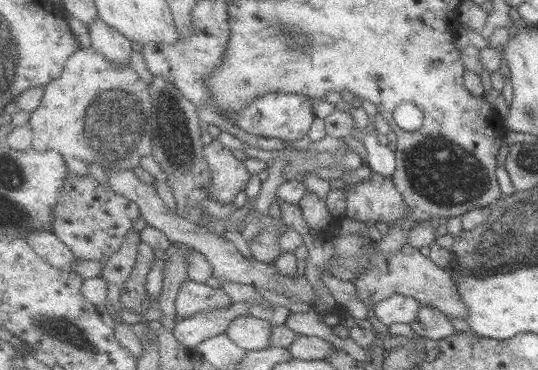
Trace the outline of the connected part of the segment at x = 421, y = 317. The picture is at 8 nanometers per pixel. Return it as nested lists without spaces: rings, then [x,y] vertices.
[[[424,303],[421,304],[417,319],[410,326],[419,336],[437,341],[460,333],[454,329],[450,317],[442,309]]]

